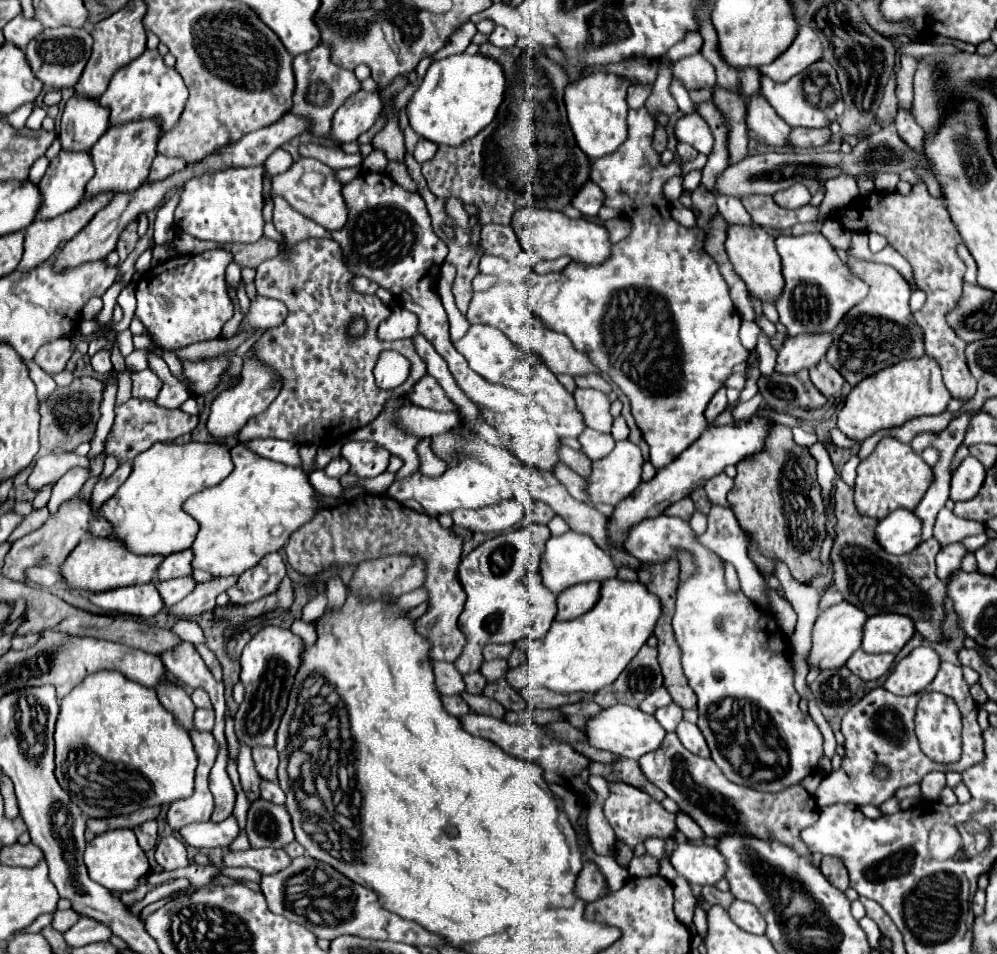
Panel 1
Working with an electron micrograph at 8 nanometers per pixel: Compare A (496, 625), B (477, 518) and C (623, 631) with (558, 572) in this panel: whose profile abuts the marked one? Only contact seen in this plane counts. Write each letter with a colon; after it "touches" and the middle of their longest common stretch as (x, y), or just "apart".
A: touches (539, 566)
B: apart
C: touches (608, 578)

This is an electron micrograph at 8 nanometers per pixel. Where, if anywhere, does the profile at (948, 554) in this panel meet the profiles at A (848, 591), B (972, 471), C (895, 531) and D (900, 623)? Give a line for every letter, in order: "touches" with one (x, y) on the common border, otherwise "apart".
A: touches (936, 567)
B: apart
C: apart
D: apart

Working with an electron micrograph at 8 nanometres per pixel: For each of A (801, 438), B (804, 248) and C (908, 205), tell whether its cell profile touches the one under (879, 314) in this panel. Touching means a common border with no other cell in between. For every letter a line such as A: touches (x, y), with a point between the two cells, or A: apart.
A: apart
B: touches (856, 303)
C: touches (922, 330)

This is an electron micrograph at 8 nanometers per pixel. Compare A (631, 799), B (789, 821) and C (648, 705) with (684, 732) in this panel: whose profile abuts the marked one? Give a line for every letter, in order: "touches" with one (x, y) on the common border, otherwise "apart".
A: apart
B: touches (688, 749)
C: apart

